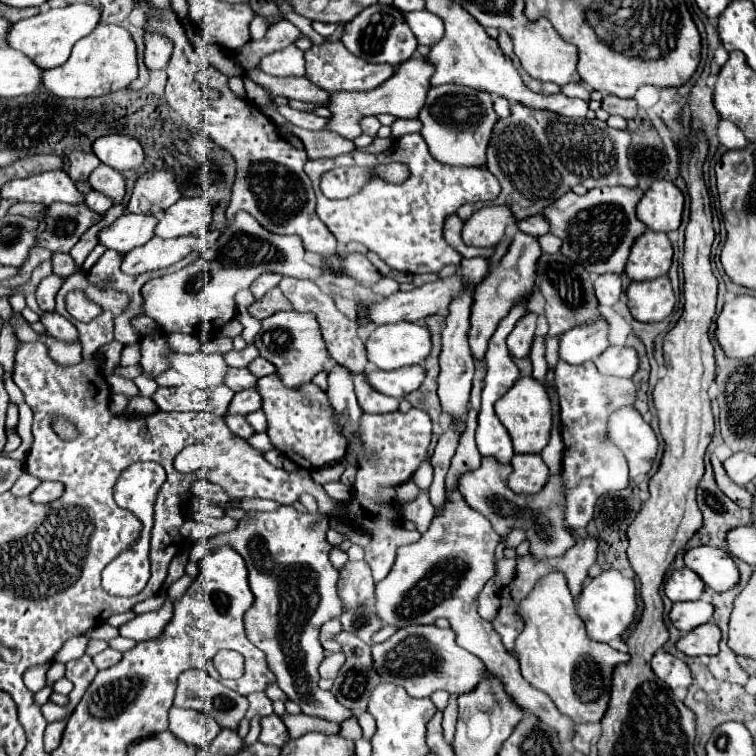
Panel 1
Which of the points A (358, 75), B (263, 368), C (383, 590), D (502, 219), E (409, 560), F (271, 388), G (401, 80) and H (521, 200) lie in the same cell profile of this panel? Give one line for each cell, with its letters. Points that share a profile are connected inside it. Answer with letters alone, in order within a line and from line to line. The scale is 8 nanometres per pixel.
A
B
C E
D
F
G
H

